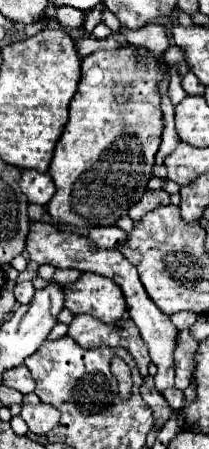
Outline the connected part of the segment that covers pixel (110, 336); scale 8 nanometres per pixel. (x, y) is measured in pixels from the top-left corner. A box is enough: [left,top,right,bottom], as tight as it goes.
[66,315,150,377]

